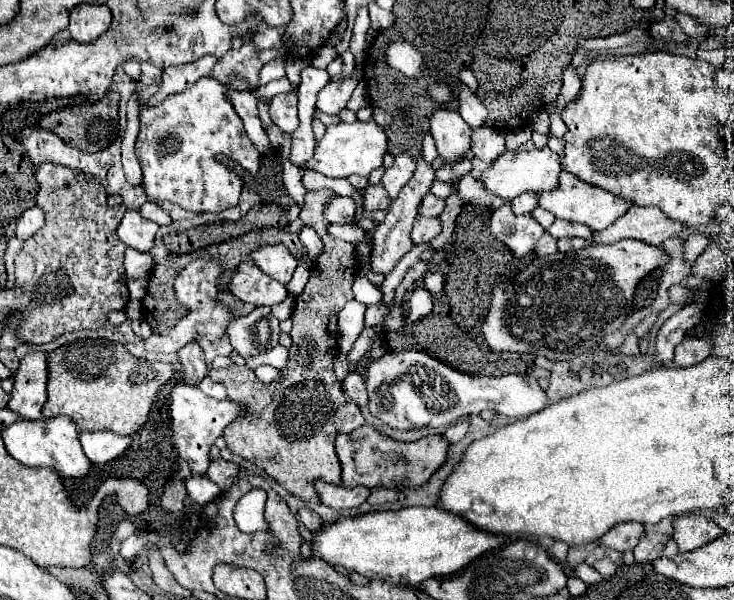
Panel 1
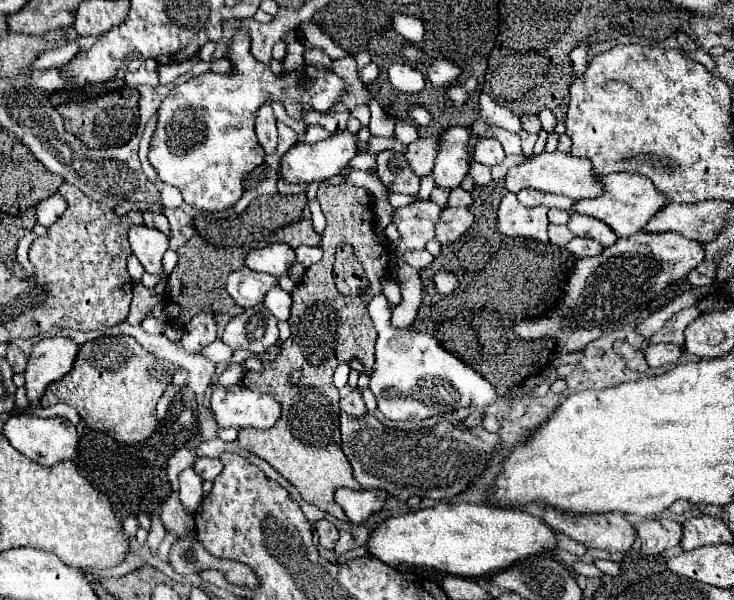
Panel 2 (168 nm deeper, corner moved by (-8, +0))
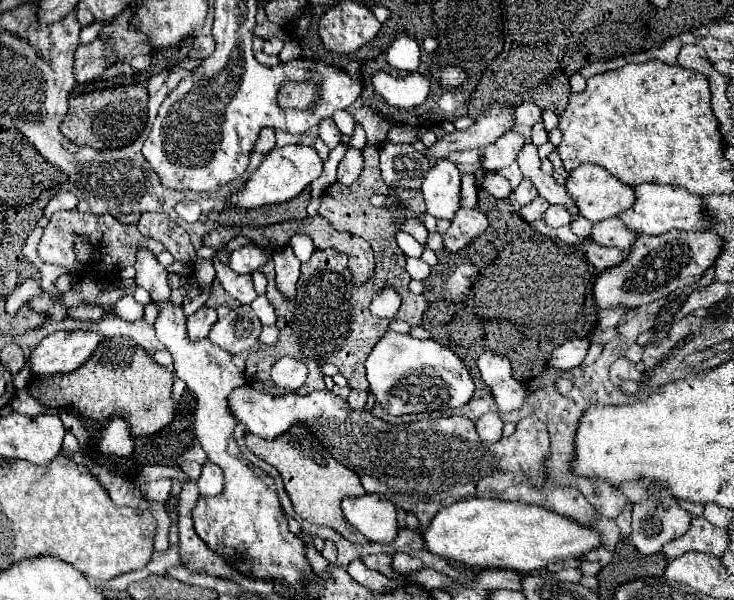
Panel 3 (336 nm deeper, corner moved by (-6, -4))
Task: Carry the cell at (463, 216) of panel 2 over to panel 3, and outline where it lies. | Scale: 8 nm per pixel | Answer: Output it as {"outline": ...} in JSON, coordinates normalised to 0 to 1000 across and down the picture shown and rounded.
{"outline":[[[625,347],[609,390],[604,393],[606,413],[614,420],[625,420],[634,413],[647,393],[658,390],[666,377],[663,357],[653,347]]]}

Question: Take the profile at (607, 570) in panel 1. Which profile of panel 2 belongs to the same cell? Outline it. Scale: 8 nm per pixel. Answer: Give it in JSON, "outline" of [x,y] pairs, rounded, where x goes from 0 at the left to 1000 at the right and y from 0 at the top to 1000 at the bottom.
{"outline":[[[811,933],[811,943],[822,957],[830,957],[830,960],[841,960],[843,957],[843,937],[835,937],[835,933]]]}

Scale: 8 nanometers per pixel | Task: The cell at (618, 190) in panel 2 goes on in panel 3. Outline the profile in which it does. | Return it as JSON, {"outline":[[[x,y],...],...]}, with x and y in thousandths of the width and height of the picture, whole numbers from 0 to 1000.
{"outline":[[[871,307],[865,310],[868,337],[854,353],[846,353],[843,363],[868,387],[876,390],[903,390],[911,383],[936,383],[952,387],[969,380],[969,367],[963,367],[963,353],[958,353],[958,327],[941,323],[925,310],[901,310],[901,307]]]}

